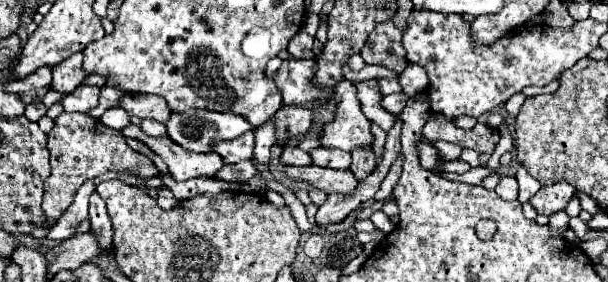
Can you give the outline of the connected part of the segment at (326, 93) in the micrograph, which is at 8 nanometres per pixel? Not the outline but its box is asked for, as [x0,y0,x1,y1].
[273,59,337,125]

